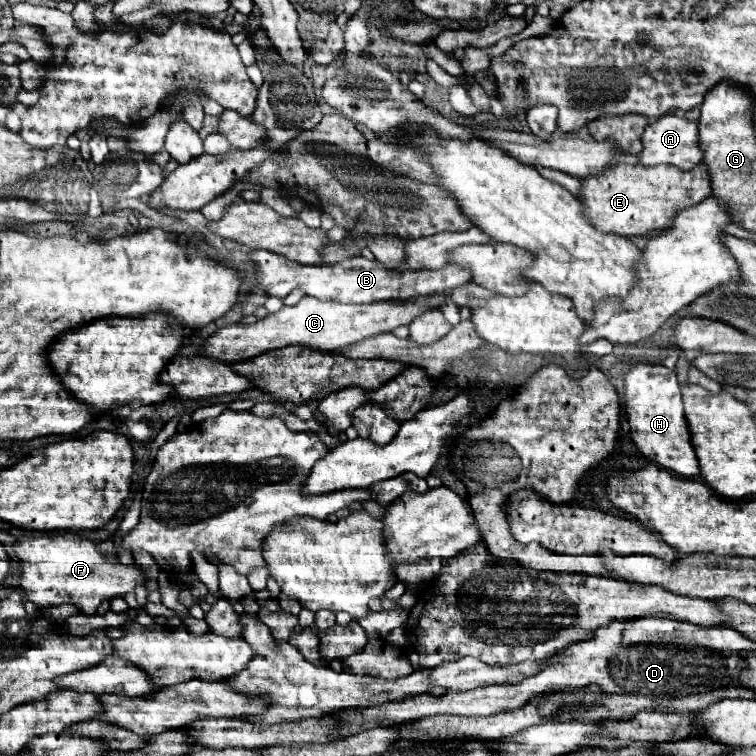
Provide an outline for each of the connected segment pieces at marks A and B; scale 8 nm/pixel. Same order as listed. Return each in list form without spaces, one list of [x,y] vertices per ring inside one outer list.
[[[665,114],[659,120],[651,122],[643,132],[643,152],[639,156],[641,164],[673,164],[681,170],[689,170],[703,160],[703,150],[699,146],[699,126],[697,120],[687,120],[683,116]]]
[[[255,250],[251,256],[257,262],[257,282],[267,290],[269,296],[285,298],[293,288],[301,288],[307,296],[315,296],[319,300],[341,300],[349,304],[361,302],[381,302],[381,300],[407,300],[413,296],[425,296],[435,292],[445,292],[449,288],[457,288],[471,280],[471,272],[467,268],[447,264],[441,270],[387,270],[379,260],[367,260],[363,256],[355,256],[337,264],[297,264],[285,256],[279,256],[269,250]]]

